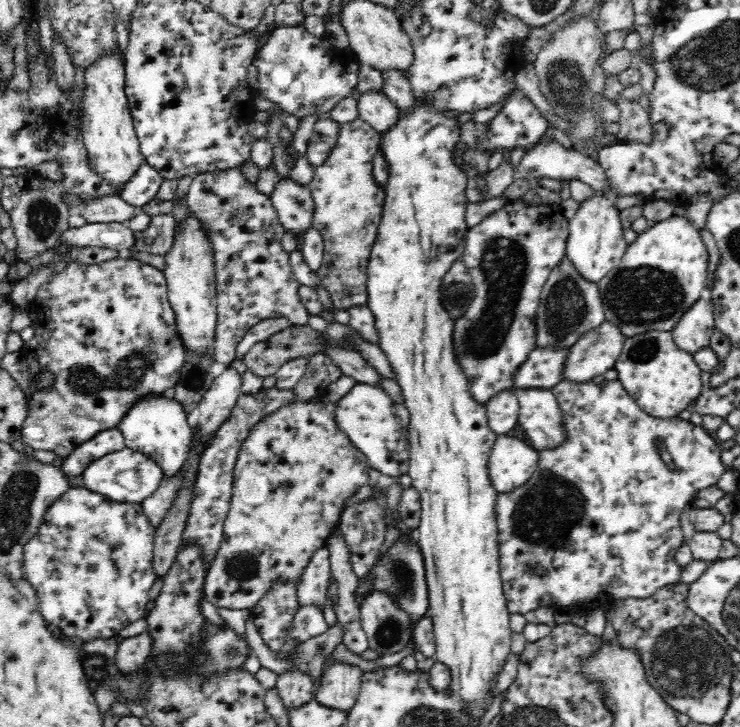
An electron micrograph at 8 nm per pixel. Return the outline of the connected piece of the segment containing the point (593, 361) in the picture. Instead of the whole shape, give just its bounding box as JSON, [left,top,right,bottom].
[563,320,626,382]

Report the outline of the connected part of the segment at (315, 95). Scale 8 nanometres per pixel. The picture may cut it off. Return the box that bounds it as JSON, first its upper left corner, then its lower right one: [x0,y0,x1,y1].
[253,24,360,122]

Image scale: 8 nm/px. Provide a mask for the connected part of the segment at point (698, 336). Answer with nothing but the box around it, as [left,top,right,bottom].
[670,295,714,354]

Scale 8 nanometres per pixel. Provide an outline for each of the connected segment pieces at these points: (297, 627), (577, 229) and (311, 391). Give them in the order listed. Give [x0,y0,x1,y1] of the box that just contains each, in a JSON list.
[[286,606,329,645],[566,192,629,283],[293,352,342,400]]

